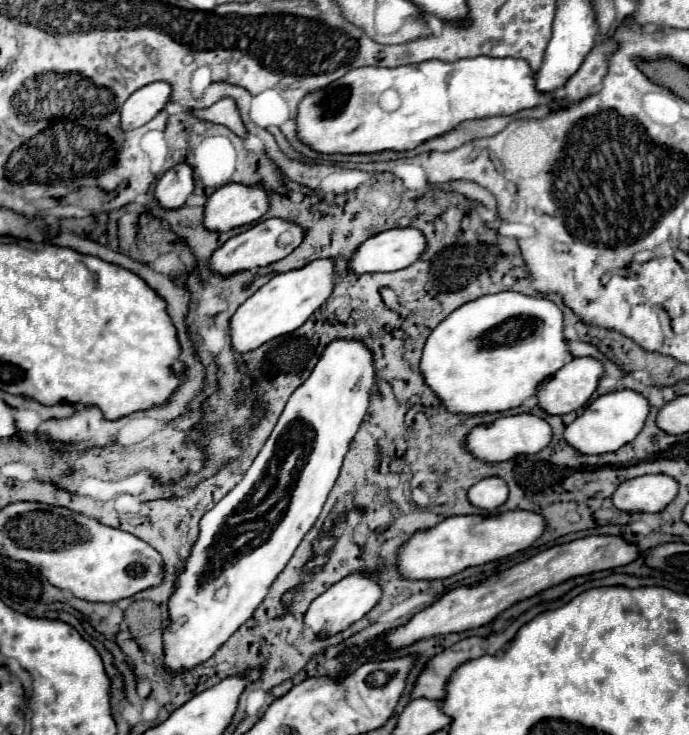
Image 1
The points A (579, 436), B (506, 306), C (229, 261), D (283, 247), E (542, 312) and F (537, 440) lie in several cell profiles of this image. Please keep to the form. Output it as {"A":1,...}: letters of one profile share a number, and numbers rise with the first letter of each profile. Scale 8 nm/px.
{"A":1,"B":2,"C":3,"D":3,"E":2,"F":4}

